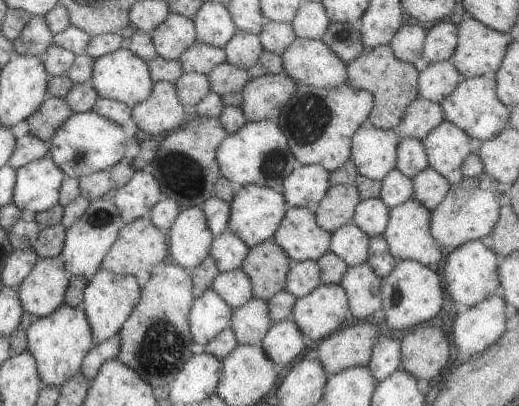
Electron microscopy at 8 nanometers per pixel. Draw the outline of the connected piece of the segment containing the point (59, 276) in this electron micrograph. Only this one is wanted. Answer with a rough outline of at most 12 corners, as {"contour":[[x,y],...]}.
{"contour":[[56,257],[39,258],[16,287],[36,318],[63,304],[70,274]]}

